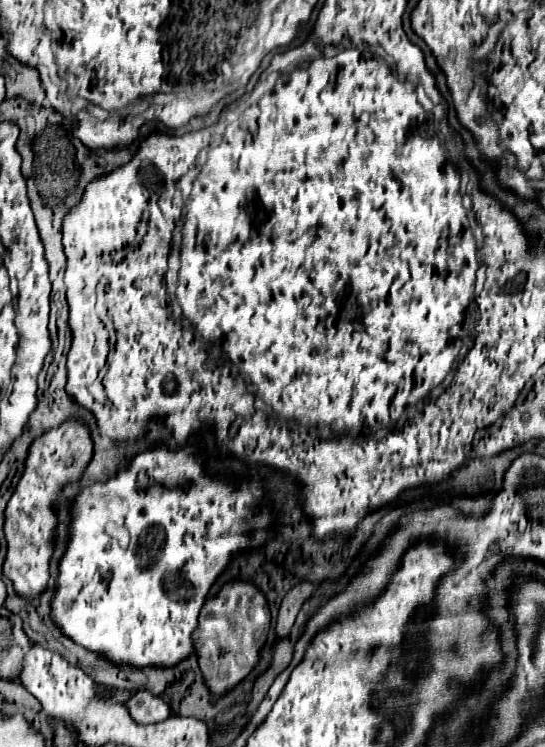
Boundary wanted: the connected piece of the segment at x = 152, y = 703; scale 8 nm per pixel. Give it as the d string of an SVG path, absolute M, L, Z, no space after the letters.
M138 691L138 693L129 701L129 713L133 719L141 723L157 723L164 721L171 715L169 703L150 691Z

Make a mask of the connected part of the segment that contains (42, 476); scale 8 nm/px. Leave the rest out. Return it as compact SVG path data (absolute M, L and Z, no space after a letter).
M73 419L41 435L31 445L27 469L5 509L5 539L9 549L3 563L3 575L11 579L17 595L23 595L23 599L35 599L35 595L47 589L49 563L55 551L55 531L59 525L55 501L67 485L73 485L81 479L91 457L93 443L89 431L81 421Z

